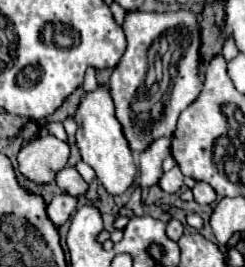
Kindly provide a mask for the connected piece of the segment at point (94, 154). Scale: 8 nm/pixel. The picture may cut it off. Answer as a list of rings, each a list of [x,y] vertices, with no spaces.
[[[97,85],[95,91],[83,95],[75,113],[75,121],[79,127],[77,147],[81,151],[83,161],[93,167],[93,171],[97,173],[97,179],[111,195],[121,195],[133,183],[137,167],[135,167],[129,141],[125,139],[123,127],[119,119],[115,117],[115,103],[107,85]]]

